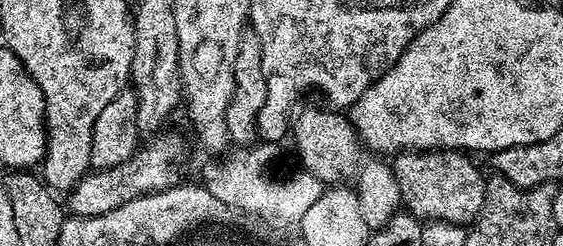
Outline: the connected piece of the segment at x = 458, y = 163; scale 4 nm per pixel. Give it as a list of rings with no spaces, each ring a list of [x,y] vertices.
[[[401,151],[391,161],[399,183],[401,204],[422,222],[446,221],[468,226],[476,222],[485,198],[486,178],[481,177],[472,156],[461,151]]]

